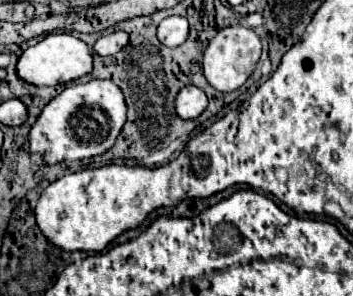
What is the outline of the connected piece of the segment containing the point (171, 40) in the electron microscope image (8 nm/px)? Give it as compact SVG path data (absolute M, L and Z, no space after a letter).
M167 17L157 27L157 39L165 47L177 47L181 45L189 35L189 23L185 17Z

